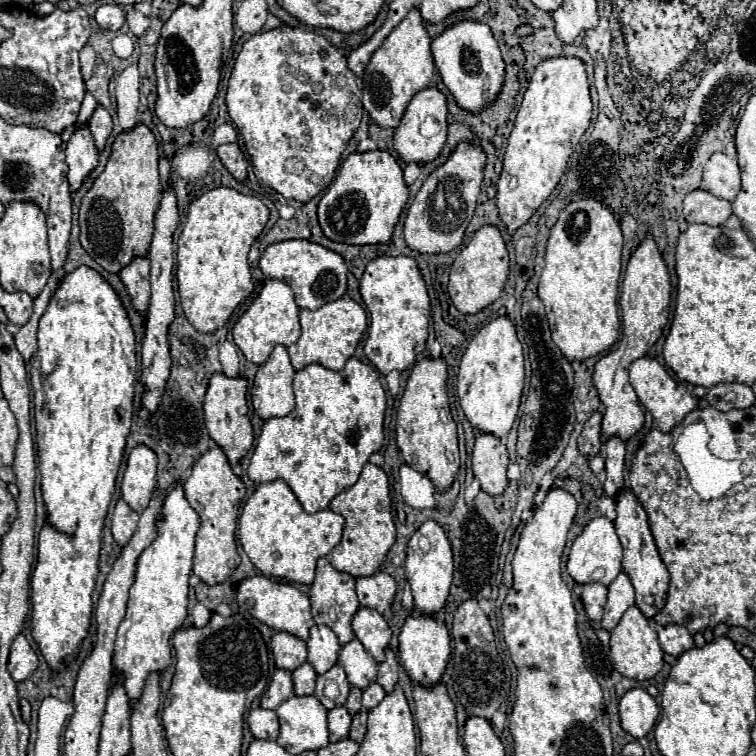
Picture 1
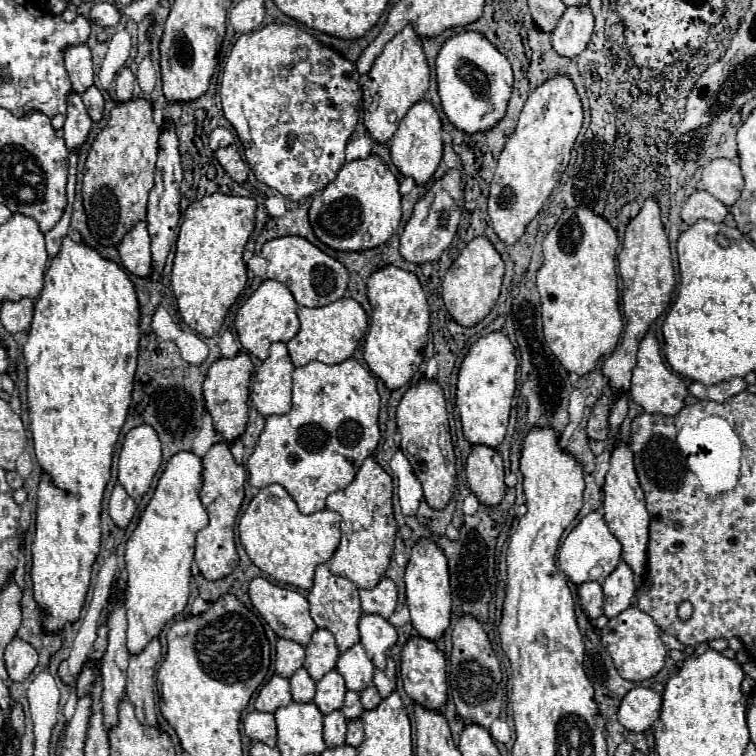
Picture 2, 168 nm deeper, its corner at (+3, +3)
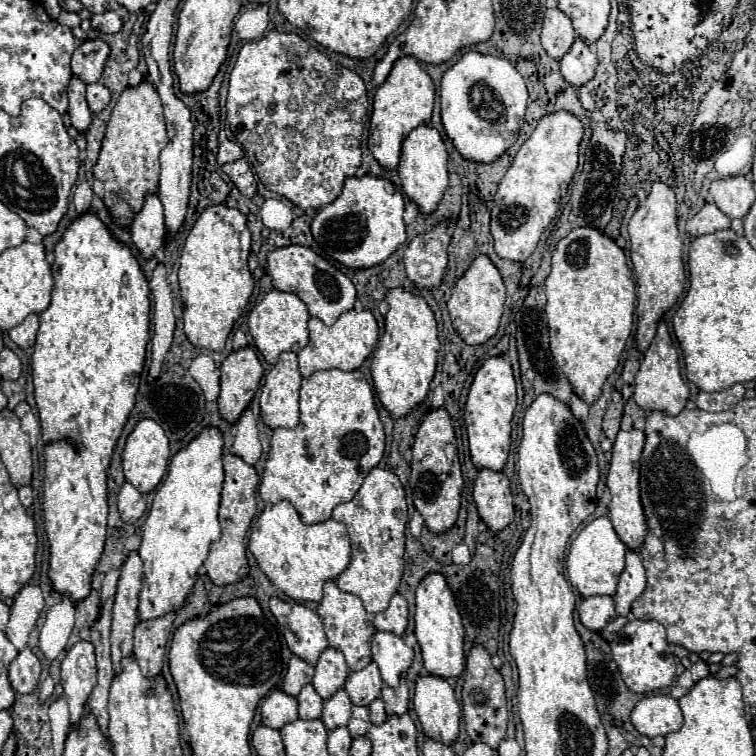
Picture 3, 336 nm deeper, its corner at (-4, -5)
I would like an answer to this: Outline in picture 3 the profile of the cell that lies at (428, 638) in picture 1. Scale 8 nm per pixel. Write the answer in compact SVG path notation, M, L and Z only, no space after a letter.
M424 675L416 681L414 709L426 737L452 745L460 729L460 705L446 679Z

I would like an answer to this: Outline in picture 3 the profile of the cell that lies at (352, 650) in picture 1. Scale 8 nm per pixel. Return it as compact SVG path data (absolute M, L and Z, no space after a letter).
M372 661L362 671L354 671L354 673L348 675L346 685L344 685L344 691L348 693L352 705L368 707L374 699L380 697L382 685L384 685L384 681L380 677L380 671L378 671L376 663Z

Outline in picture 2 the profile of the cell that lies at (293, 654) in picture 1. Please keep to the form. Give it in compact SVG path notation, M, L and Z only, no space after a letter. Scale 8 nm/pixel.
M277 639L277 647L275 647L275 671L283 677L291 677L299 667L303 667L305 661L305 647L289 641L289 639Z

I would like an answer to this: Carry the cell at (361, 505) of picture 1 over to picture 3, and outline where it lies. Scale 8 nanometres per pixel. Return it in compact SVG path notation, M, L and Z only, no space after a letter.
M370 469L354 499L334 507L332 519L344 523L352 545L358 545L352 547L352 561L336 577L336 585L342 591L360 597L368 613L382 613L388 609L392 595L398 591L404 571L404 531L408 523L408 509L400 479L388 469Z

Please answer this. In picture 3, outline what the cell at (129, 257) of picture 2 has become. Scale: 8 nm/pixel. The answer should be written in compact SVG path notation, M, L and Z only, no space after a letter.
M148 193L144 199L144 205L140 213L132 221L132 241L138 247L142 257L152 257L156 255L164 241L162 237L166 235L166 225L164 225L164 207L158 199L158 193Z

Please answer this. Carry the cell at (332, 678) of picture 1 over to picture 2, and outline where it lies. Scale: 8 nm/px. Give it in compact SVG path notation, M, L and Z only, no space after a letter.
M337 669L329 671L327 675L323 675L321 681L317 681L317 693L313 703L319 707L319 711L323 715L341 709L343 705L343 697L345 697L345 681L341 677L341 673L337 673Z

